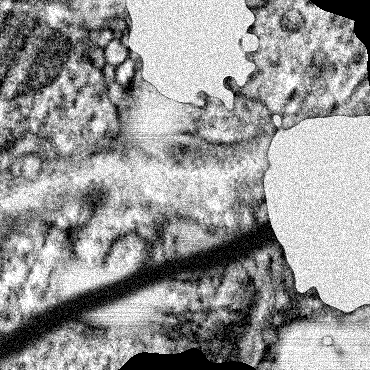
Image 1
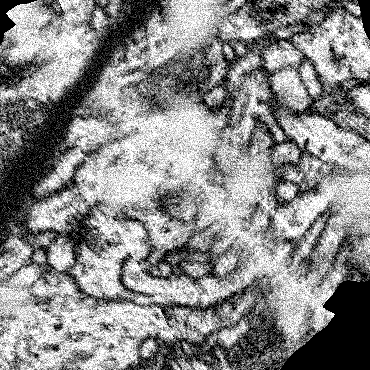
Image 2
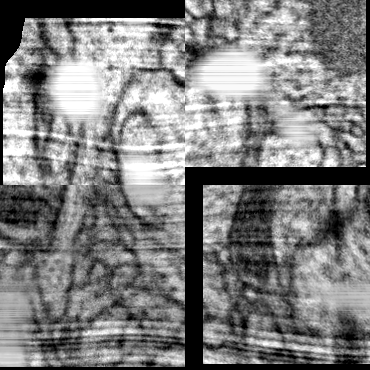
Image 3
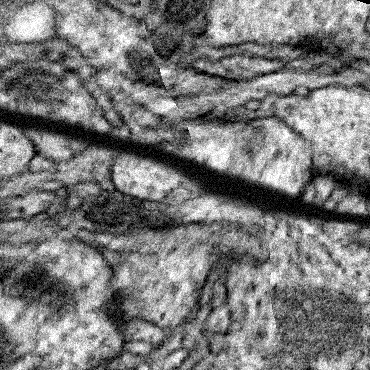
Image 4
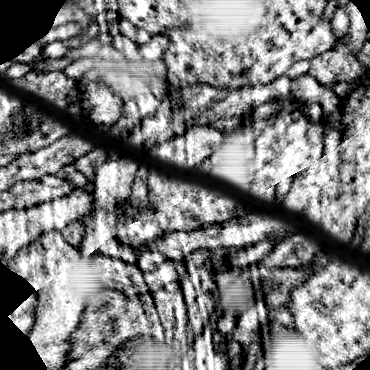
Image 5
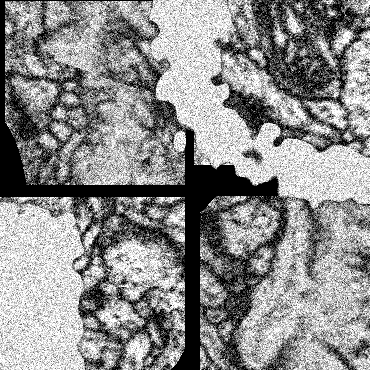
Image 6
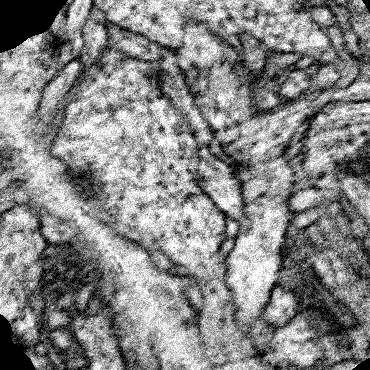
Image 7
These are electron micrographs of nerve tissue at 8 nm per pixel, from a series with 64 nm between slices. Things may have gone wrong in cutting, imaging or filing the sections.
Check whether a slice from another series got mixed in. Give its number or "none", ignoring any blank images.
none

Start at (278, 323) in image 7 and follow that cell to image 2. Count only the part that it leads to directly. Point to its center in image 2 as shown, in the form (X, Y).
(284, 54)

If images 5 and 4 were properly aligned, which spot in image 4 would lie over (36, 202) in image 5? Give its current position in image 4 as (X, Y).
(10, 198)

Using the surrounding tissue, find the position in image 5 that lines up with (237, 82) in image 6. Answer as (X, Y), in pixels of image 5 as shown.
(212, 252)

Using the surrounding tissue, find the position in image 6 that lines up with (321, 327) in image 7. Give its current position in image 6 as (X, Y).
(231, 241)

